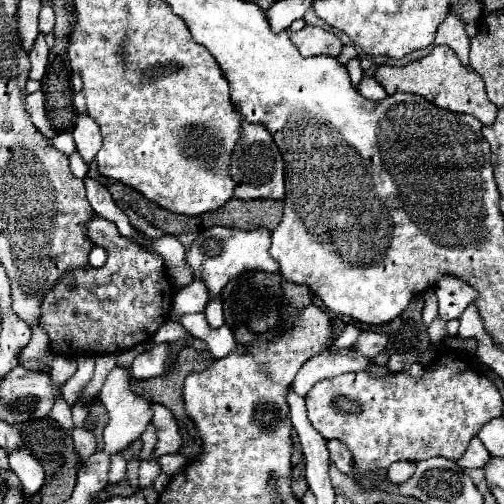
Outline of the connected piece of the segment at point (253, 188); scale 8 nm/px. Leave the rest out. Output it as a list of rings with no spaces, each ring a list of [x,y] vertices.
[[[245,119],[241,121],[241,137],[231,155],[229,175],[235,181],[235,197],[241,201],[263,199],[263,193],[267,193],[267,199],[283,199],[285,197],[283,159],[273,141],[273,135],[267,129],[263,129],[263,125],[249,123]]]

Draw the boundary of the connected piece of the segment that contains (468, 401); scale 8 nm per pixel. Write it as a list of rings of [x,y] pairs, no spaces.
[[[453,351],[439,353],[435,361],[425,369],[421,379],[415,379],[409,373],[391,373],[385,377],[371,377],[367,371],[345,373],[315,383],[305,401],[311,425],[325,439],[337,439],[345,443],[353,453],[355,467],[359,471],[375,467],[387,469],[395,461],[417,463],[437,455],[457,461],[467,451],[469,441],[477,437],[479,429],[493,417],[499,417],[503,411],[503,401],[495,383],[475,369],[471,357],[457,355]]]

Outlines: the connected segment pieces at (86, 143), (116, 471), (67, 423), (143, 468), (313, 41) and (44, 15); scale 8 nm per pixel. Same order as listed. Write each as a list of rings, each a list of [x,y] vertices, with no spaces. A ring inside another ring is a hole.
[[[79,113],[75,129],[73,129],[73,139],[75,139],[77,151],[83,157],[83,161],[91,163],[91,159],[101,149],[101,131],[99,131],[99,125],[95,121],[91,121],[89,115]]]
[[[117,453],[117,455],[111,457],[111,465],[109,465],[109,483],[119,483],[119,481],[125,479],[125,475],[127,475],[125,465],[127,465],[127,461],[123,459],[121,453]]]
[[[61,399],[61,401],[57,401],[53,408],[51,409],[51,413],[49,413],[63,429],[67,429],[67,431],[73,431],[73,419],[71,419],[71,409],[69,409],[69,405]]]
[[[141,461],[139,467],[139,486],[151,486],[155,477],[160,473],[161,466],[157,461]]]
[[[307,25],[301,31],[291,33],[291,41],[299,49],[299,53],[305,57],[315,57],[315,55],[339,57],[343,49],[343,43],[335,33],[315,25]]]
[[[43,7],[39,13],[39,31],[43,35],[53,31],[53,9],[51,7]]]

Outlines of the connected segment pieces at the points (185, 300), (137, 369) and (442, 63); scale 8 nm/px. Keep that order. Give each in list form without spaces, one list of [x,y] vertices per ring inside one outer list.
[[[197,279],[183,287],[175,297],[173,297],[173,311],[175,317],[183,313],[201,313],[207,305],[207,287]]]
[[[167,343],[153,345],[149,351],[143,351],[135,357],[131,365],[131,375],[135,379],[151,379],[165,373],[165,361],[167,361]]]
[[[445,45],[435,47],[427,57],[411,61],[411,63],[407,63],[403,67],[379,65],[375,69],[375,79],[381,83],[381,87],[387,91],[387,95],[393,95],[397,91],[415,93],[415,95],[425,97],[429,103],[433,103],[433,105],[437,105],[441,109],[475,115],[483,125],[491,125],[495,121],[495,117],[497,117],[497,107],[485,95],[481,77],[475,71],[463,67],[461,61],[457,59],[457,55]]]

